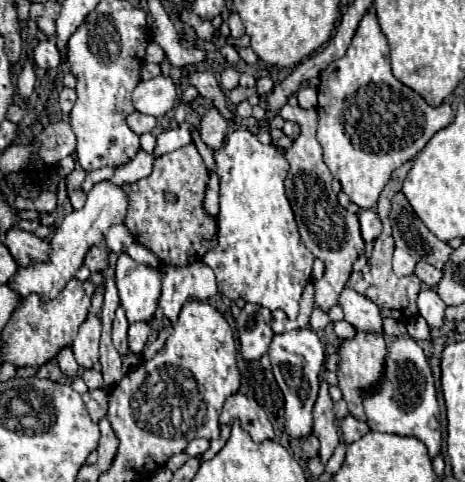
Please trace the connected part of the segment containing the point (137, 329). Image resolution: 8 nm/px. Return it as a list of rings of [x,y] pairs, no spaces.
[[[134,323],[134,325],[130,325],[130,329],[128,329],[130,353],[134,353],[134,355],[142,353],[142,349],[146,345],[146,339],[148,339],[148,333],[150,333],[150,325],[148,323]]]

